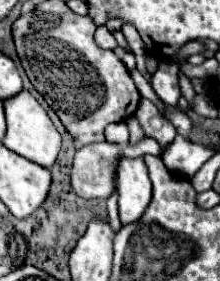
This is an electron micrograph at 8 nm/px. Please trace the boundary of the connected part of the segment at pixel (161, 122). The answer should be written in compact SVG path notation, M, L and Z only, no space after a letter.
M139 104L135 114L137 114L137 118L139 118L141 126L143 126L145 136L157 138L161 148L171 144L173 138L177 136L175 126L159 112L159 108L155 104Z

